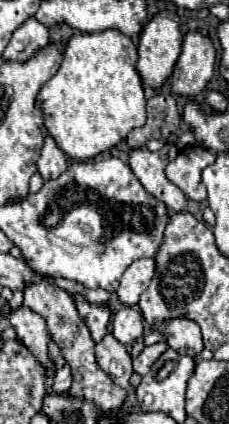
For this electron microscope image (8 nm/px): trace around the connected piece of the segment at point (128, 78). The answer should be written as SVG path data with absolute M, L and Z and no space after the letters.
M119 30L75 34L69 38L57 74L39 92L49 134L73 160L89 160L111 150L133 128L145 124L145 92L135 68L137 48Z

